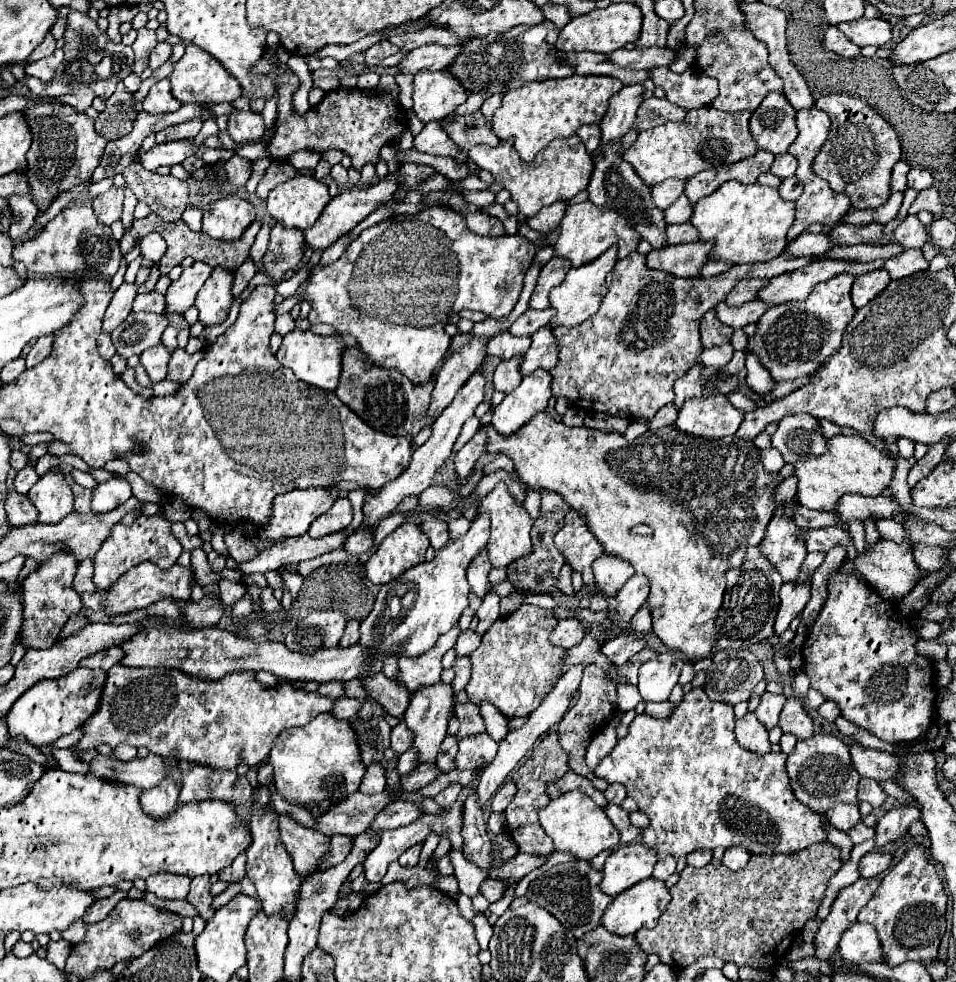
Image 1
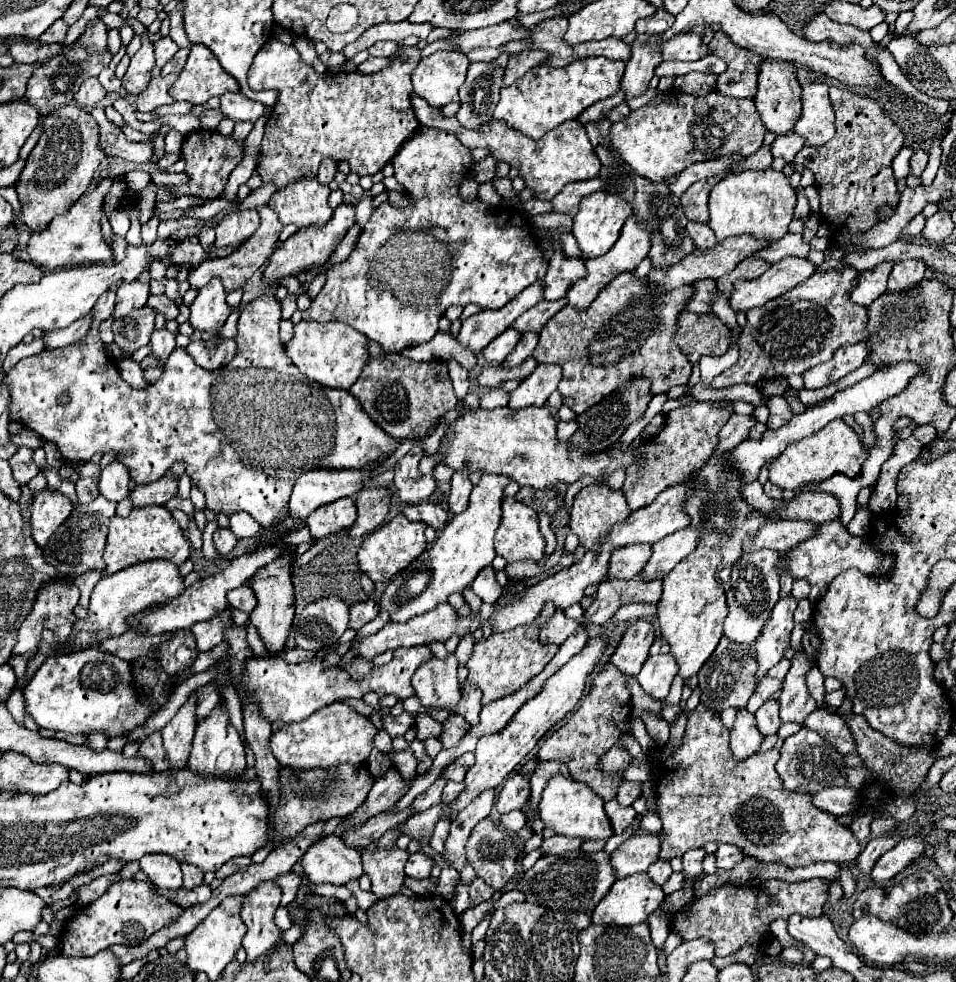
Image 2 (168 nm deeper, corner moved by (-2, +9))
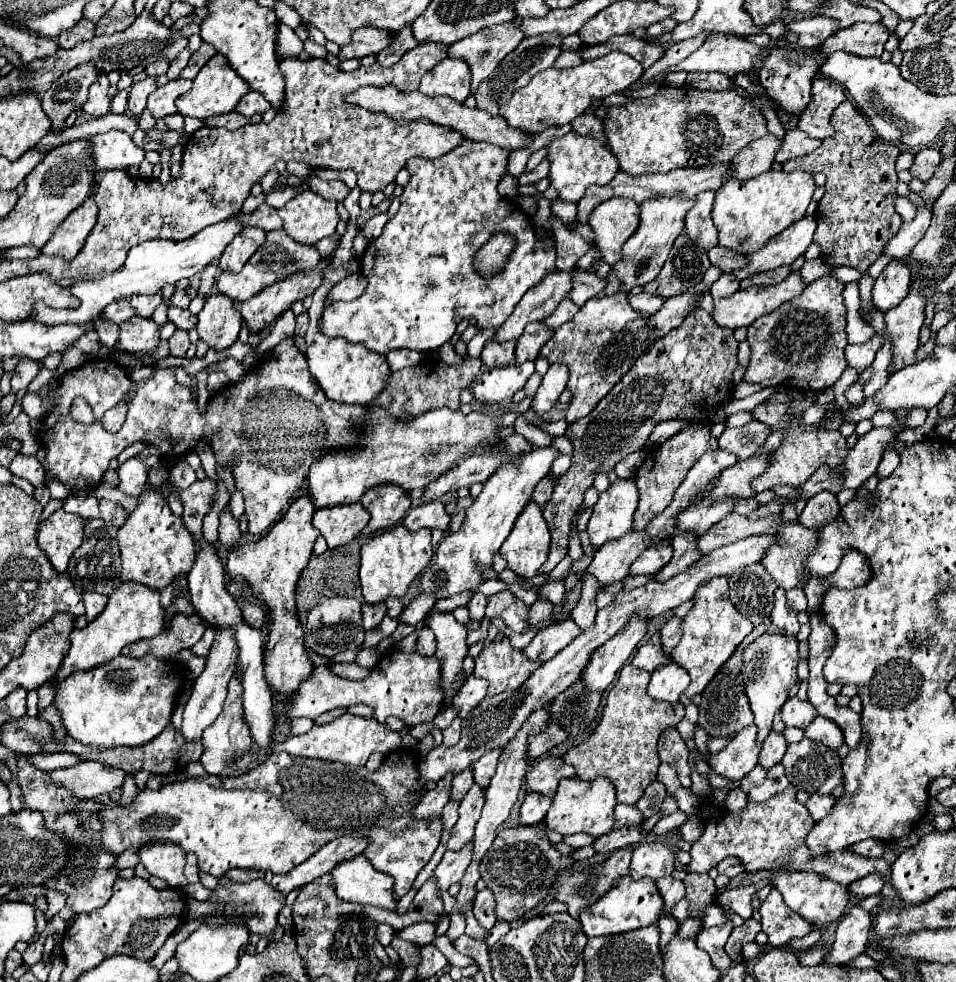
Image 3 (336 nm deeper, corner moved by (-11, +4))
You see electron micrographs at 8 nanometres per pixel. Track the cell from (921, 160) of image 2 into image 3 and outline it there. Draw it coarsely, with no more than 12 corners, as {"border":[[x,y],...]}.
{"border":[[922,148],[910,168],[918,180],[930,180],[938,168],[940,152]]}

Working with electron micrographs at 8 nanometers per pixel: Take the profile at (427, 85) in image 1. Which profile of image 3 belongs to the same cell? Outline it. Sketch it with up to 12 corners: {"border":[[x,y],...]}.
{"border":[[454,58],[422,76],[420,92],[470,96],[470,66]]}

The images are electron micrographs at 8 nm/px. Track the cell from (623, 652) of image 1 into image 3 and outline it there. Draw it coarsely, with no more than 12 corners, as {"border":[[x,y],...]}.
{"border":[[652,634],[634,654],[632,664],[652,672],[668,664],[660,634]]}

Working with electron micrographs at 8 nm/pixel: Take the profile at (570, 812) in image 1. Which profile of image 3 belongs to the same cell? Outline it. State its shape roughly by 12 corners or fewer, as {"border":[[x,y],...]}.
{"border":[[562,778],[546,814],[560,834],[594,838],[614,828],[606,778]]}

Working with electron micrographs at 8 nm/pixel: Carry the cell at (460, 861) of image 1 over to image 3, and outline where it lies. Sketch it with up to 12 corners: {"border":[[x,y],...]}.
{"border":[[458,802],[442,810],[442,828],[450,830],[458,820]]}

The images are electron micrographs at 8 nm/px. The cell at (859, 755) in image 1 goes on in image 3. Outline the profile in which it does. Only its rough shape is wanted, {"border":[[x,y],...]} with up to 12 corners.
{"border":[[814,718],[808,738],[838,750],[844,734],[832,720]]}

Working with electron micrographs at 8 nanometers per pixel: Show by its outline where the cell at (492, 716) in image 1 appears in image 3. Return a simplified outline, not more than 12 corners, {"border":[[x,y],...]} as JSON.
{"border":[[588,576],[582,598],[572,610],[580,630],[594,626],[596,594],[600,584]]}

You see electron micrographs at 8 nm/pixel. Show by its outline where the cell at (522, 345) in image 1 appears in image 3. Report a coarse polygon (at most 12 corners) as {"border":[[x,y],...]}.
{"border":[[516,340],[486,342],[480,354],[488,368],[514,360]]}

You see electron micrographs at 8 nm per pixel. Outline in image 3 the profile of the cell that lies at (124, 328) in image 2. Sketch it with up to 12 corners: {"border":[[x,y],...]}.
{"border":[[134,316],[120,324],[124,352],[152,354],[160,328]]}

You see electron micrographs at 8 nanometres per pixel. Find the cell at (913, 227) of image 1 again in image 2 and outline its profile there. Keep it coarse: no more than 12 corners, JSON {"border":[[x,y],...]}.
{"border":[[923,215],[913,217],[901,231],[903,237],[917,237],[925,227]]}

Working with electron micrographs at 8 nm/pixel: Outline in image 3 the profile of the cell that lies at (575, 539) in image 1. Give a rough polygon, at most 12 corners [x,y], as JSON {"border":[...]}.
{"border":[[616,480],[588,522],[594,548],[632,530],[638,490]]}

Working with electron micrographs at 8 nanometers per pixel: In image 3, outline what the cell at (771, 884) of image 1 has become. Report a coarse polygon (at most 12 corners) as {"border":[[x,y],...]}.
{"border":[[754,918],[730,932],[726,954],[734,962],[740,960],[740,950],[754,942],[760,926]]}

